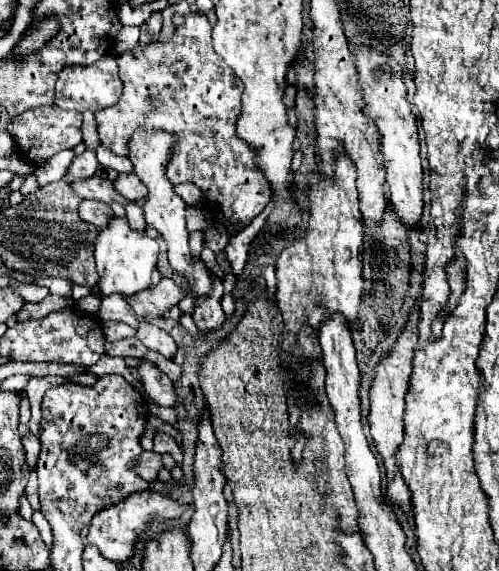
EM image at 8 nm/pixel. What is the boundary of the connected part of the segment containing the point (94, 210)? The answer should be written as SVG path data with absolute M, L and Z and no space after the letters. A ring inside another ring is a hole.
M84 199L80 203L80 217L86 221L86 223L92 223L96 227L104 227L106 223L110 223L110 217L112 217L112 209L104 203L98 203L98 201L90 201L90 199Z

